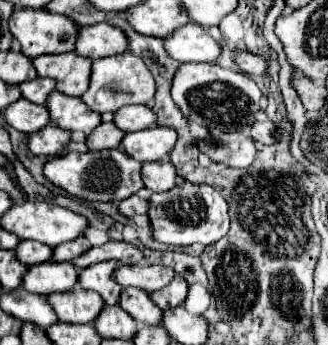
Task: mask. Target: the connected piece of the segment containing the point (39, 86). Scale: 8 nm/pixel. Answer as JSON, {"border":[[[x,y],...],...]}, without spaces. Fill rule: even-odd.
{"border":[[[38,77],[38,79],[32,79],[32,81],[20,83],[20,93],[30,103],[42,105],[46,101],[46,97],[54,91],[54,85],[56,85],[54,79],[42,79],[42,77]]]}

